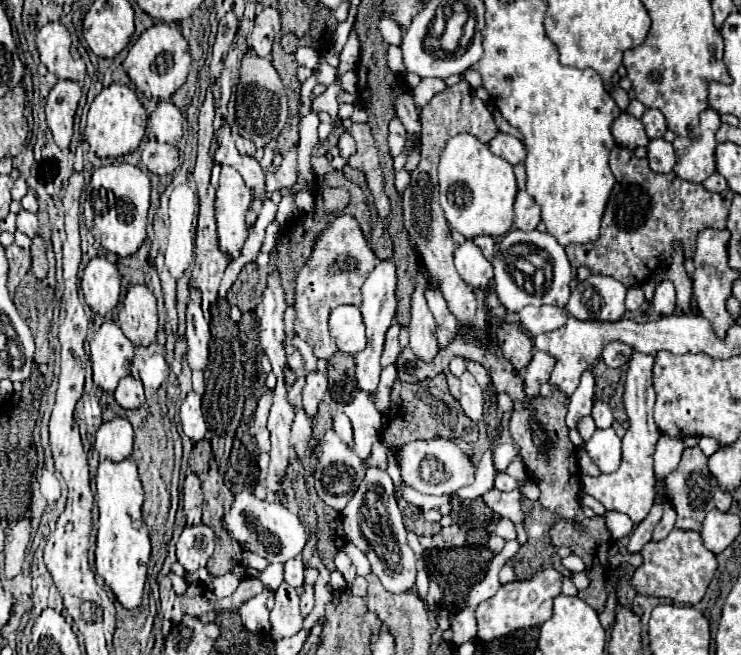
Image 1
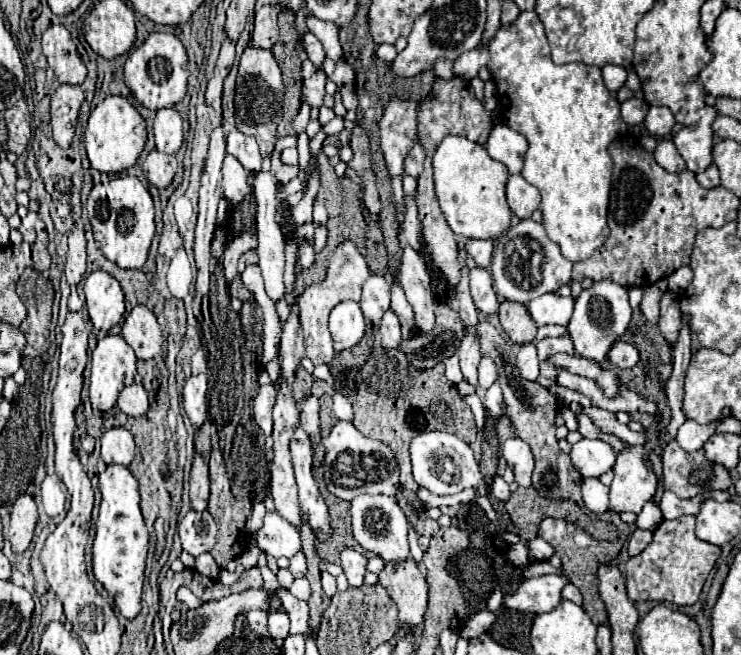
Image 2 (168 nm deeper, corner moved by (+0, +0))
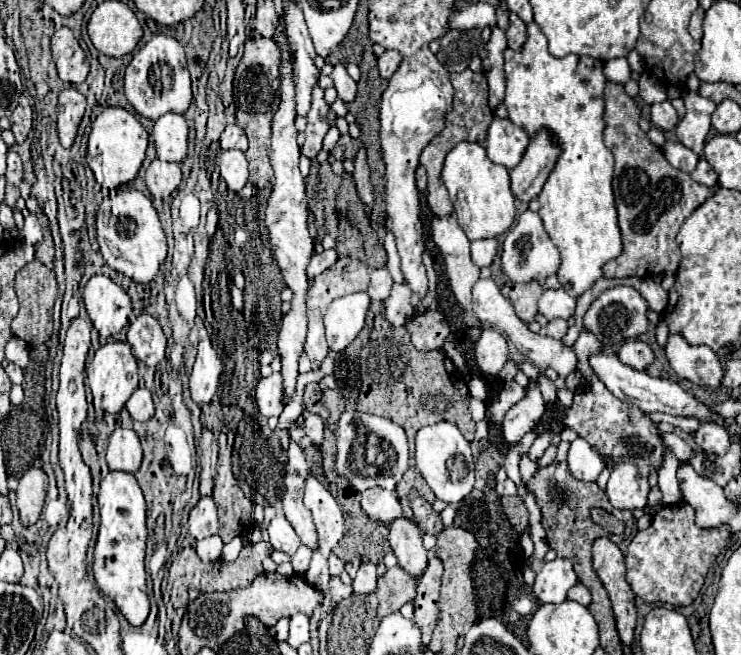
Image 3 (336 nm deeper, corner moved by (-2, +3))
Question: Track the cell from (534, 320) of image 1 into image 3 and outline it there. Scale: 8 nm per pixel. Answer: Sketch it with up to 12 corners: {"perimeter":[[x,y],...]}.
{"perimeter":[[545,289],[539,313],[549,321],[569,319],[575,313],[575,299],[563,289]]}

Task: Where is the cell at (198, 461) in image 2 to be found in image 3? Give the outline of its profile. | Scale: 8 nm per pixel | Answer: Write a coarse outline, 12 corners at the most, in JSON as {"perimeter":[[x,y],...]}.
{"perimeter":[[203,431],[199,439],[201,473],[199,493],[213,493],[217,439],[211,431]]}

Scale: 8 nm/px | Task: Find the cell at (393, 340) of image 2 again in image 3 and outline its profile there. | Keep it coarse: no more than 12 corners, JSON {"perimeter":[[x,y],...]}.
{"perimeter":[[395,283],[385,301],[385,319],[403,327],[413,317],[407,283]]}

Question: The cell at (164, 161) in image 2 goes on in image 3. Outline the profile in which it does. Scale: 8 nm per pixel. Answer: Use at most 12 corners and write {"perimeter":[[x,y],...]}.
{"perimeter":[[153,159],[145,173],[155,199],[169,197],[181,183],[179,163]]}

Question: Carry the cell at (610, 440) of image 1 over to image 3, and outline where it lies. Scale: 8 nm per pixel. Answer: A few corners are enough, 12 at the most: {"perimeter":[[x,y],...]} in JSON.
{"perimeter":[[581,437],[571,441],[567,463],[581,481],[595,481],[603,455]]}

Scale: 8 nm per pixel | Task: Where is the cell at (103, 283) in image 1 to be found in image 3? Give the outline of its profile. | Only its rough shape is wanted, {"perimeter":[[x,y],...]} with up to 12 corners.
{"perimeter":[[93,275],[83,301],[101,337],[117,335],[131,313],[129,295]]}

